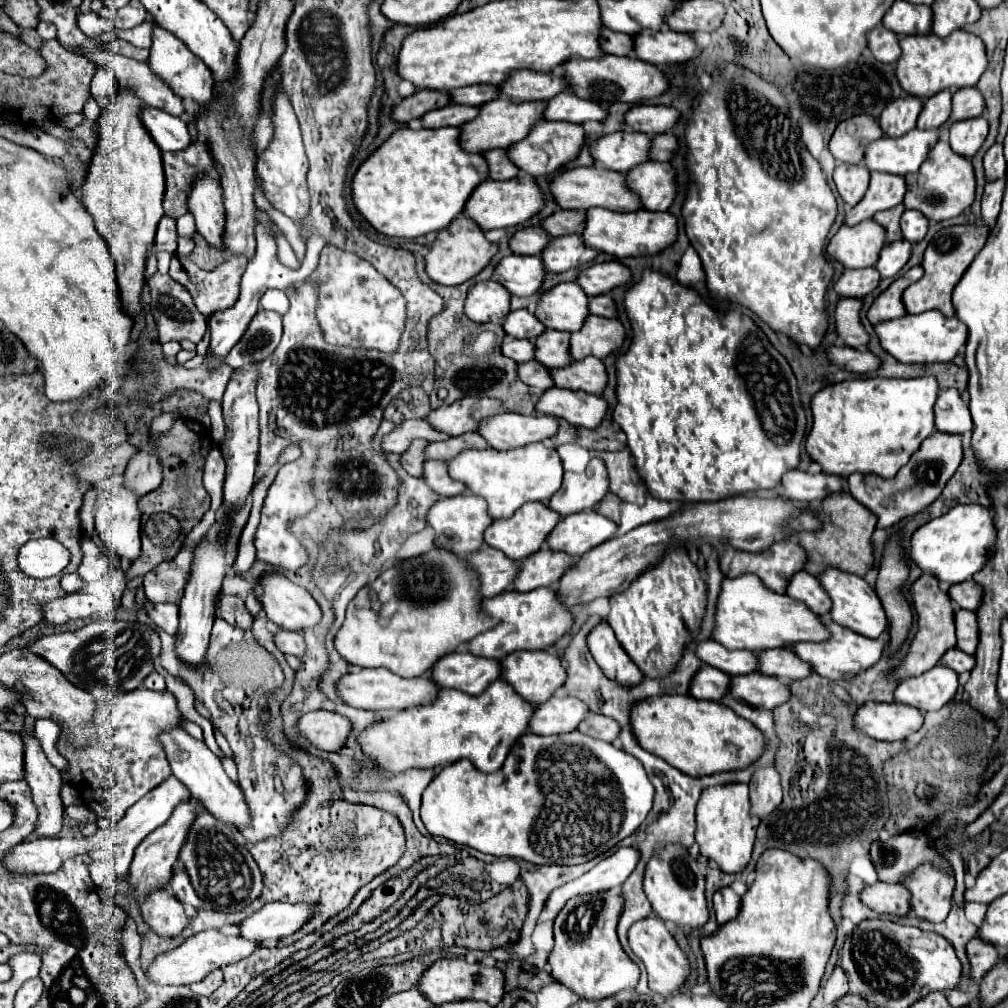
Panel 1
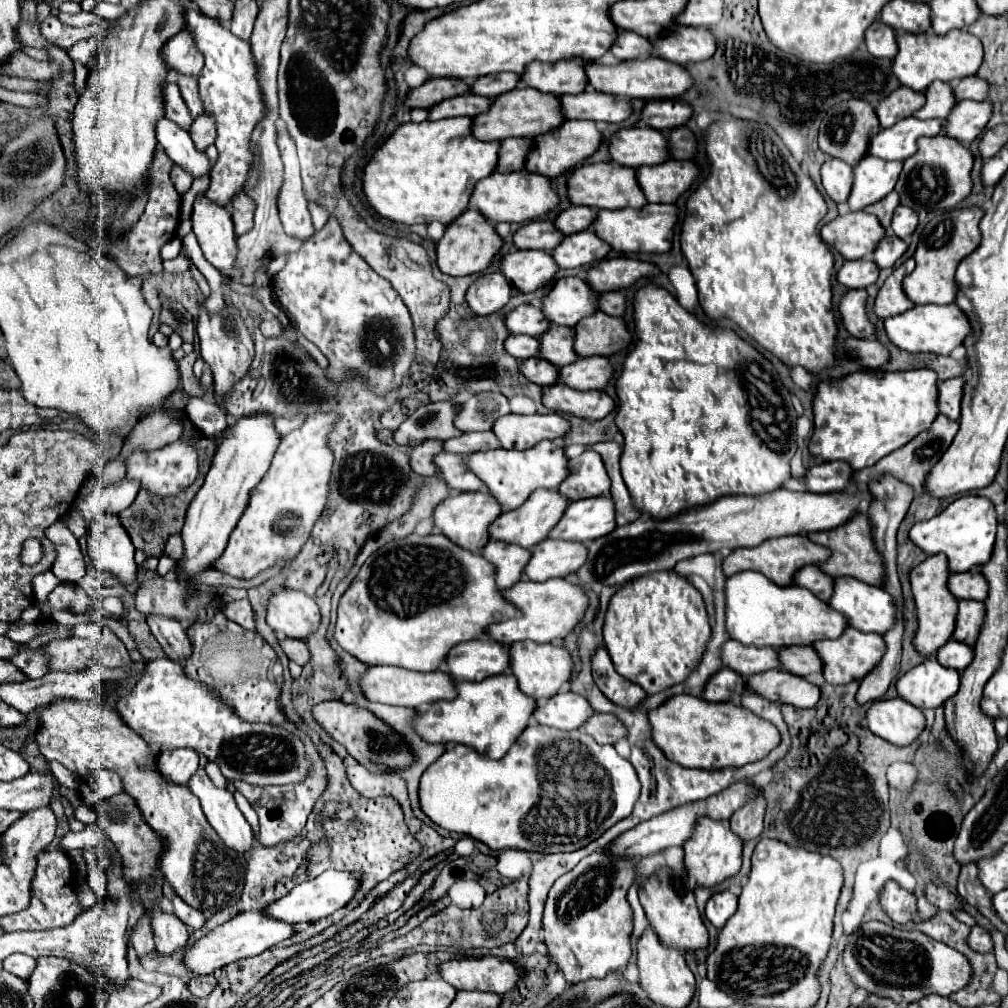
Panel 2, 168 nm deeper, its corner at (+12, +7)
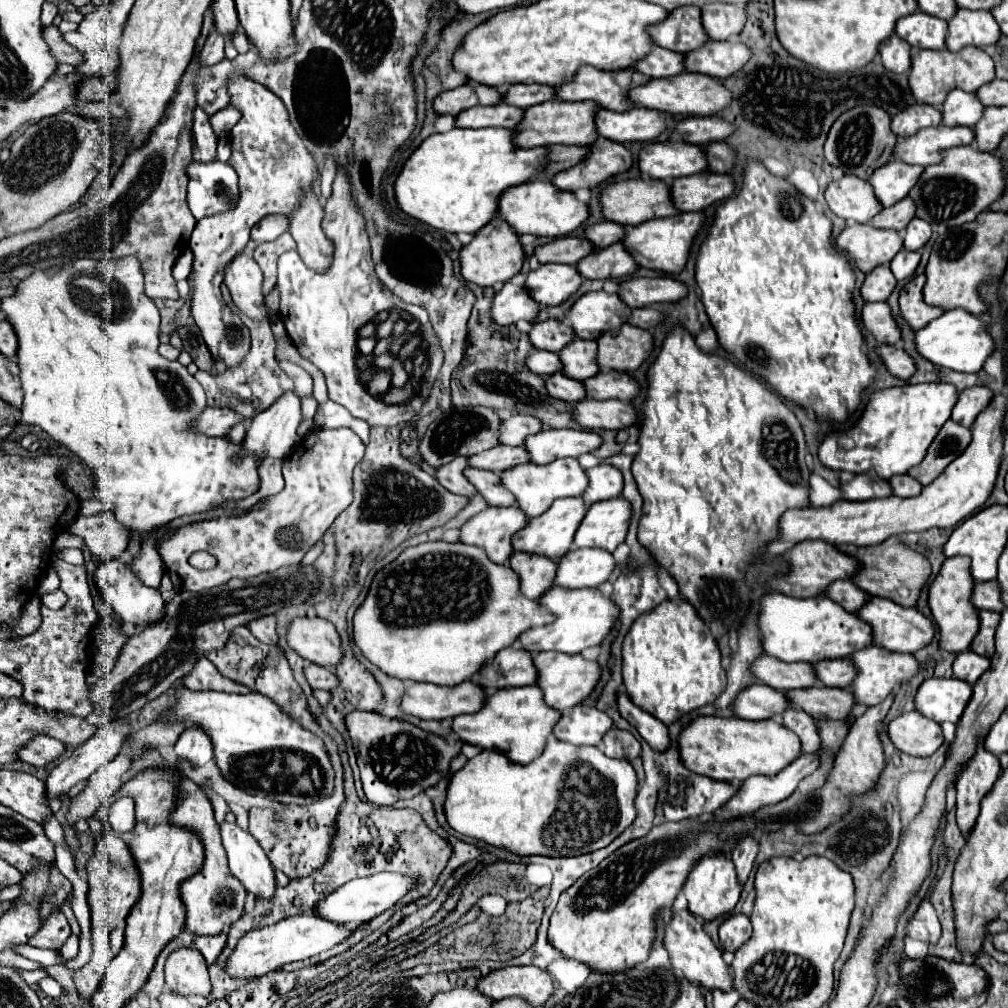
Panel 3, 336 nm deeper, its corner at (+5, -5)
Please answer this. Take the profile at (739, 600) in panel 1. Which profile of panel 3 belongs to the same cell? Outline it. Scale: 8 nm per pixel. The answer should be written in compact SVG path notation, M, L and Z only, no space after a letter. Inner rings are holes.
M767 593L759 603L757 625L763 651L781 661L817 663L823 659L841 659L873 643L871 627L827 597L795 599L783 593Z

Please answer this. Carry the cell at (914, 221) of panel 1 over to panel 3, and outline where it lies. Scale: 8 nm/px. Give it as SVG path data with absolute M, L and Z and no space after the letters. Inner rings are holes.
M911 219L911 223L907 225L905 233L903 233L903 241L905 241L905 249L909 251L919 251L931 237L931 225L923 219Z

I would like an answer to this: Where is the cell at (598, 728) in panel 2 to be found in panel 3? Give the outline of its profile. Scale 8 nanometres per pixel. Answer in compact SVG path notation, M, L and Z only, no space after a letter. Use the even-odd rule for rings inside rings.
M617 727L607 731L607 735L603 735L601 749L607 757L617 757L617 759L627 759L627 761L633 761L641 753L639 741L629 731L623 731Z

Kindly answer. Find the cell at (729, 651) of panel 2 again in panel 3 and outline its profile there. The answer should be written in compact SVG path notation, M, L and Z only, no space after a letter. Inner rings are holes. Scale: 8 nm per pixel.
M759 655L753 663L751 663L751 675L763 683L769 685L773 689L779 691L789 691L789 689L805 689L805 687L813 687L817 683L815 673L813 673L813 665L807 663L783 663L783 661L775 661L769 655Z

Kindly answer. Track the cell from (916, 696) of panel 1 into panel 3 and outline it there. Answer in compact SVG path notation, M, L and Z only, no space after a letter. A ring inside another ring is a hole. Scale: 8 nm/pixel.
M925 679L915 695L915 711L935 723L961 719L965 705L969 703L971 687L961 679Z

